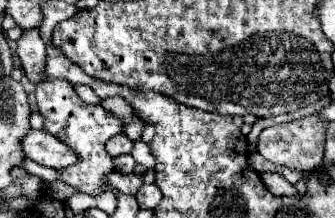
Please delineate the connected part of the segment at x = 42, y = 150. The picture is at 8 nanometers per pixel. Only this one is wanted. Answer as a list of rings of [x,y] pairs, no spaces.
[[[30,130],[26,132],[26,136],[20,140],[22,152],[26,158],[48,166],[48,168],[64,168],[70,166],[72,162],[76,162],[76,154],[72,154],[72,150],[68,150],[68,146],[64,146],[62,142],[58,142],[58,138],[52,138],[50,134],[44,134],[42,130]]]

